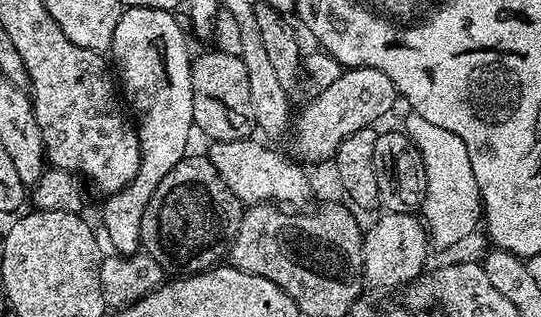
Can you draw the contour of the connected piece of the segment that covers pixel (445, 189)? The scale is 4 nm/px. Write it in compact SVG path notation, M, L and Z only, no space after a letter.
M406 114L404 134L409 136L413 147L421 155L425 166L425 197L422 203L421 217L426 225L432 246L437 250L449 249L465 240L480 226L484 207L479 185L471 166L467 147L463 139L424 120L419 114Z

